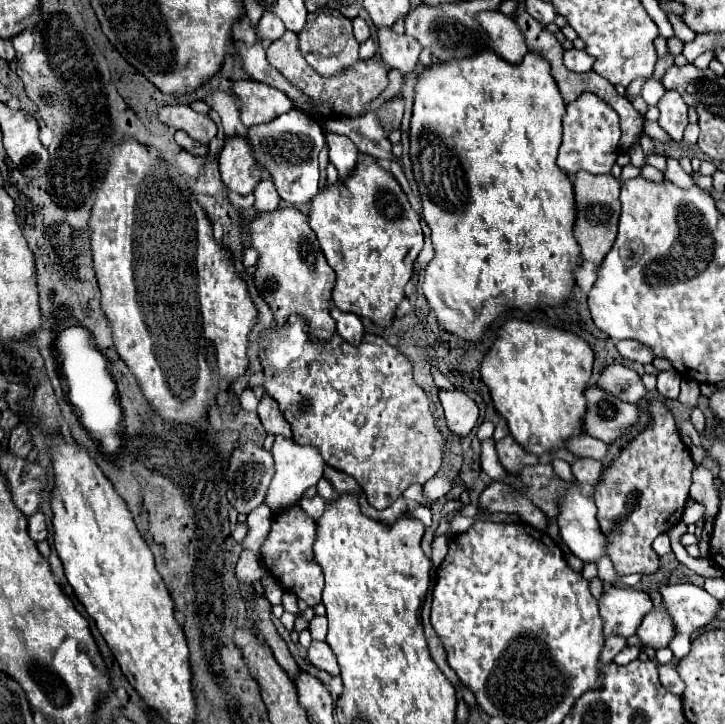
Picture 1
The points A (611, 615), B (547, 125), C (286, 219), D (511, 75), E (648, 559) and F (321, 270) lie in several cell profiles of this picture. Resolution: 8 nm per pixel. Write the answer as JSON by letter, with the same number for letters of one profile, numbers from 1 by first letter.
{"A":1,"B":2,"C":3,"D":2,"E":4,"F":3}

